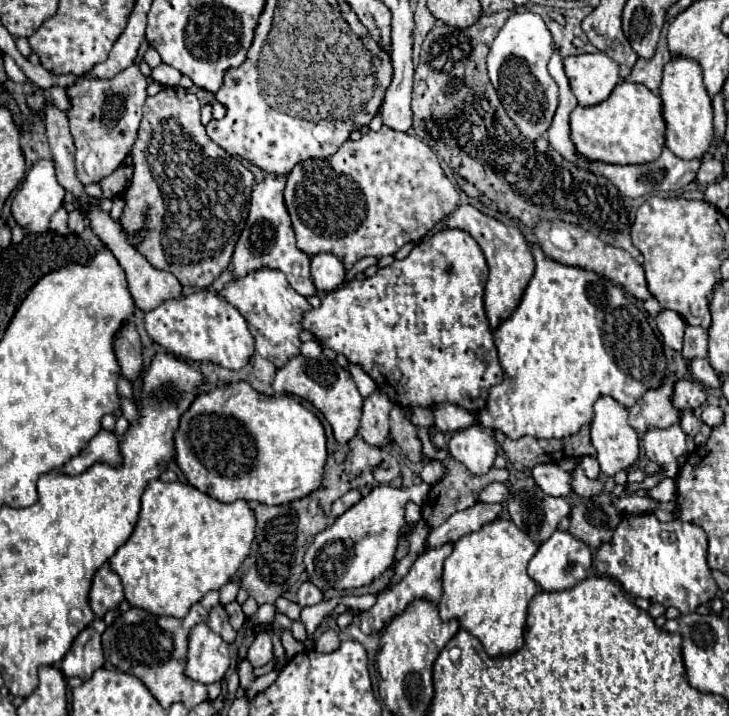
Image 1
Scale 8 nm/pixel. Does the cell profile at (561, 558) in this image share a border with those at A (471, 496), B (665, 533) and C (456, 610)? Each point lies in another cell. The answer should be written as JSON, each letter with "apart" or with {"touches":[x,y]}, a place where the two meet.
{"A":"apart","B":{"touches":[592,561]},"C":{"touches":[528,573]}}

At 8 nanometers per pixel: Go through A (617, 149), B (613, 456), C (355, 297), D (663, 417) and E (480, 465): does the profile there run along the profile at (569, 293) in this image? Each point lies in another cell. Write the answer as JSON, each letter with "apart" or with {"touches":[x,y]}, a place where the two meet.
{"A":"apart","B":{"touches":[613,399]},"C":{"touches":[502,368]},"D":{"touches":[651,389]},"E":{"touches":[483,426]}}

